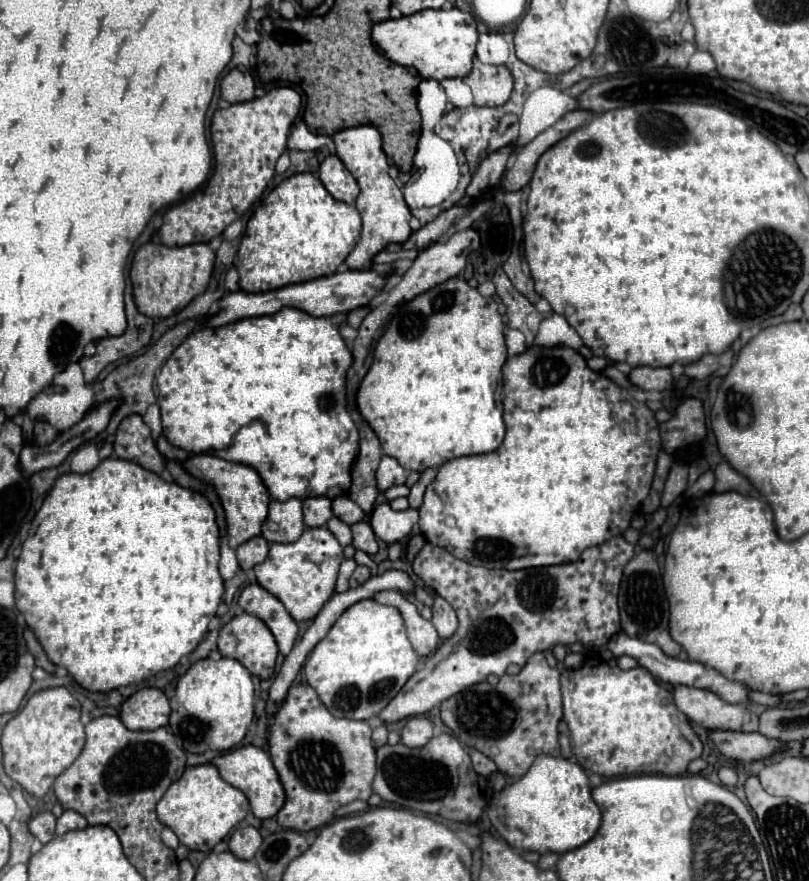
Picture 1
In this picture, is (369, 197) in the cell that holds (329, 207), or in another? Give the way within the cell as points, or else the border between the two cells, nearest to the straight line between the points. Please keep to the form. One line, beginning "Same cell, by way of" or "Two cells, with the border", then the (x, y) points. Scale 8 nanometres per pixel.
Two cells, with the border (344, 265), (348, 255), (358, 244), (362, 230), (362, 220), (355, 204)

